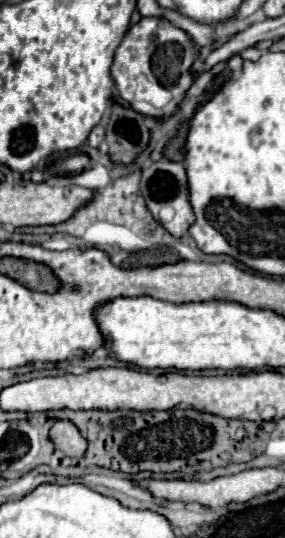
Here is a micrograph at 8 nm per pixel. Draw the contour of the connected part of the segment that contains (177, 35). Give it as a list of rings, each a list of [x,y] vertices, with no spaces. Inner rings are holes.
[[[141,18],[125,34],[121,46],[117,48],[115,60],[113,60],[113,66],[111,66],[111,76],[115,80],[115,86],[119,90],[119,96],[125,102],[129,102],[137,112],[147,114],[147,116],[155,116],[155,118],[169,118],[175,112],[177,102],[183,100],[185,92],[193,84],[193,76],[191,76],[189,68],[191,68],[191,64],[193,64],[195,58],[197,58],[197,52],[193,52],[191,42],[189,42],[189,36],[183,30],[171,26],[165,18]],[[139,74],[145,74],[149,78],[159,80],[173,94],[171,102],[167,106],[163,106],[163,108],[153,108],[151,104],[137,102],[133,98],[133,90],[135,90],[135,78]]]

